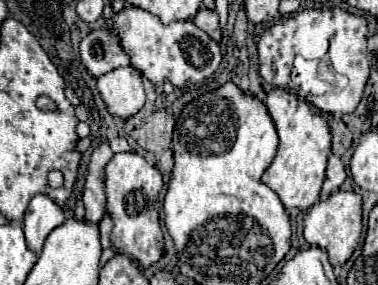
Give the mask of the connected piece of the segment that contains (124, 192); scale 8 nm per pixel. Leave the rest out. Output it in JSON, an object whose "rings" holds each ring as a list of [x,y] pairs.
{"rings":[[[115,153],[105,167],[105,213],[113,219],[111,245],[131,257],[143,269],[155,265],[163,255],[163,231],[159,223],[157,197],[163,187],[161,173],[139,153]]]}

